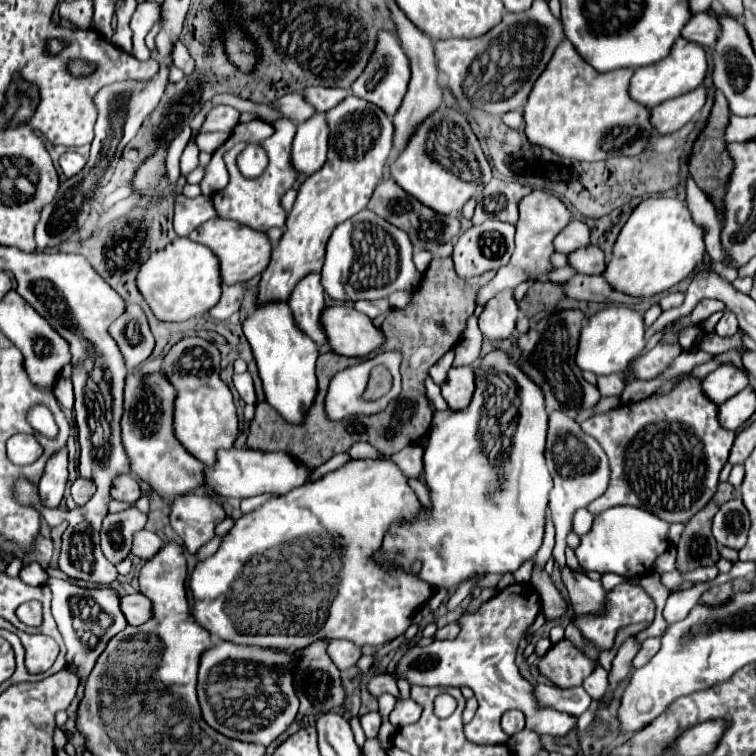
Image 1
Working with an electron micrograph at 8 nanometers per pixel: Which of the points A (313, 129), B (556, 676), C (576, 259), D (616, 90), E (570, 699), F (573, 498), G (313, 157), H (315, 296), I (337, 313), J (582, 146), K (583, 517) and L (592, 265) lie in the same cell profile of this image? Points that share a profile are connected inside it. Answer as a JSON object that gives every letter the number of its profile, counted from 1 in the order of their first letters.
{"A":1,"B":2,"C":3,"D":4,"E":5,"F":6,"G":1,"H":7,"I":8,"J":4,"K":9,"L":3}

